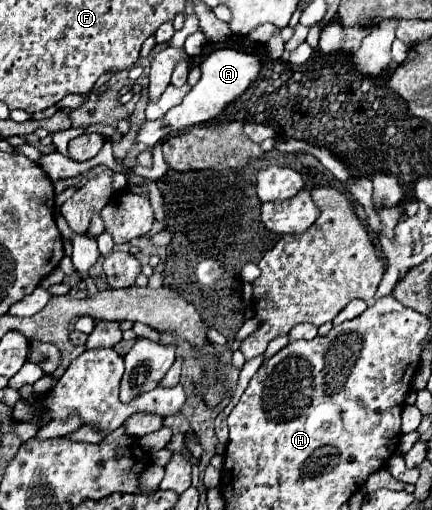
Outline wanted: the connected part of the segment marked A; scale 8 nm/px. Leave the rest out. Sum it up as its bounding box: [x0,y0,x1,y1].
[137,49,263,147]

